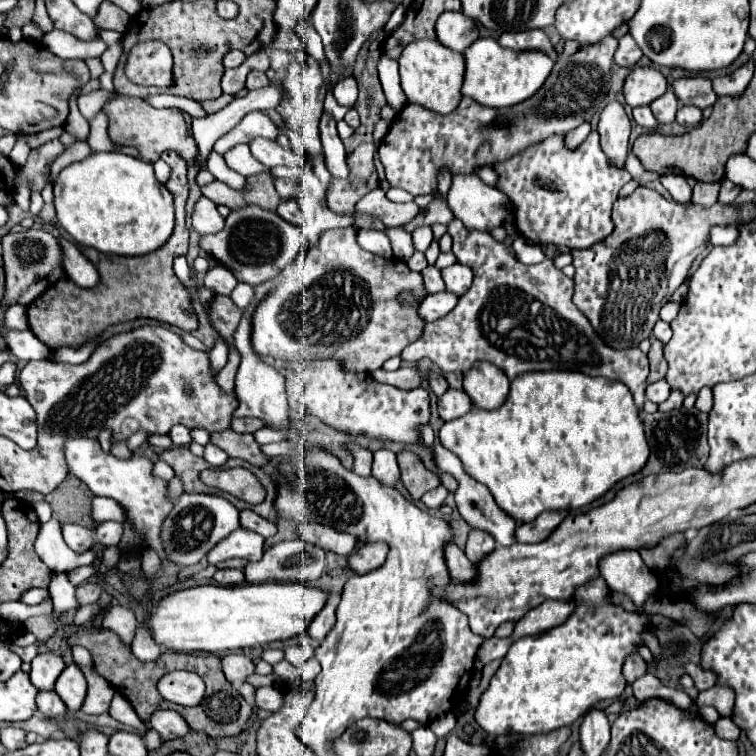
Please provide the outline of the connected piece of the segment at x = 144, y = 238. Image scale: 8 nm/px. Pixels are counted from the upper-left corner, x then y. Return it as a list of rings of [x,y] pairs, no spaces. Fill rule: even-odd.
[[[95,151],[87,159],[67,165],[53,185],[57,223],[81,245],[113,255],[147,255],[157,251],[173,235],[173,195],[155,179],[153,165],[119,151]]]

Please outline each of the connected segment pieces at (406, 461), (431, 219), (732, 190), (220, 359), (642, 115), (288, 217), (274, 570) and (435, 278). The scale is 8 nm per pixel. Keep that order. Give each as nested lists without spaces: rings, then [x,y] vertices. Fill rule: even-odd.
[[[403,451],[397,455],[397,461],[399,461],[403,485],[407,487],[413,499],[421,499],[427,491],[439,485],[439,479],[433,475],[433,471],[427,471],[413,453]]]
[[[435,197],[433,203],[429,203],[429,207],[419,213],[413,221],[409,221],[405,225],[405,231],[413,231],[415,227],[421,227],[421,225],[433,225],[433,223],[443,223],[443,225],[449,225],[453,221],[453,213],[451,209],[445,205],[445,201],[441,197]]]
[[[723,181],[721,191],[719,191],[719,203],[721,205],[731,205],[739,197],[741,191],[743,191],[743,187],[739,187],[739,185],[731,183],[731,181]]]
[[[215,343],[215,347],[209,351],[209,361],[211,361],[213,375],[217,375],[221,371],[221,367],[227,363],[227,355],[229,355],[229,349],[227,349],[225,343]]]
[[[635,107],[633,109],[633,119],[635,119],[637,125],[645,127],[647,131],[655,131],[659,127],[659,121],[653,117],[649,107]]]
[[[287,199],[287,201],[281,201],[281,205],[277,207],[277,215],[283,217],[285,221],[293,223],[293,225],[303,225],[303,213],[299,209],[299,203],[295,199]]]
[[[303,539],[281,541],[281,543],[273,545],[271,549],[267,549],[259,561],[247,563],[245,581],[247,583],[293,583],[293,581],[311,583],[311,581],[319,579],[323,567],[325,567],[325,551],[323,549],[319,549],[315,545],[307,545]]]
[[[427,265],[421,271],[421,275],[425,279],[425,285],[427,285],[429,293],[437,293],[437,291],[445,289],[445,283],[443,283],[443,277],[441,277],[441,269],[437,269],[435,265]]]

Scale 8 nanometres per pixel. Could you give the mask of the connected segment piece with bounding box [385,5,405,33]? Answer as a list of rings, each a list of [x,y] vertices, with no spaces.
[[[399,5],[399,7],[391,13],[391,17],[389,17],[387,25],[385,25],[385,31],[387,31],[387,33],[395,31],[395,29],[403,23],[403,17],[405,17],[405,5]]]

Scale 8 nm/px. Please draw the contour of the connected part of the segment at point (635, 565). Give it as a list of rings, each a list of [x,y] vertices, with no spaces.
[[[638,551],[611,553],[599,563],[599,569],[609,589],[627,595],[637,607],[645,605],[645,601],[659,591],[657,575],[645,567]]]

